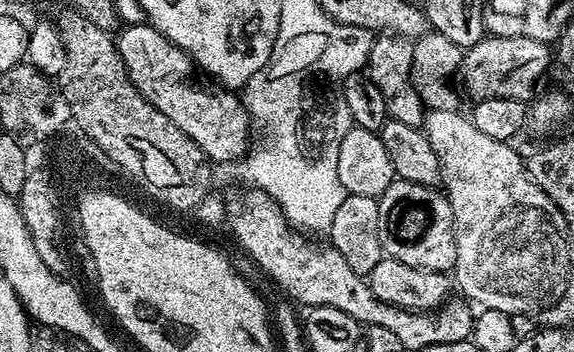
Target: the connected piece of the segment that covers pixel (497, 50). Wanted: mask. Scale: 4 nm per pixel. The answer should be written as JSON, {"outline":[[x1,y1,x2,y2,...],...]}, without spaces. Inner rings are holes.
{"outline":[[486,36,479,40,479,44,464,51,459,82,465,85,466,92,473,100,503,96,525,102,534,97,533,89,537,81,544,76,545,70,547,74,550,66,550,43,523,36]]}

